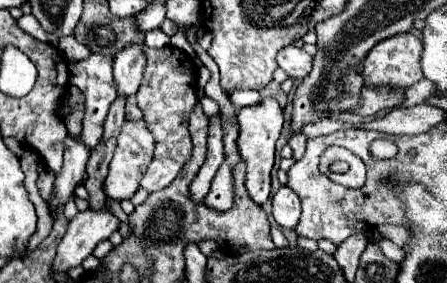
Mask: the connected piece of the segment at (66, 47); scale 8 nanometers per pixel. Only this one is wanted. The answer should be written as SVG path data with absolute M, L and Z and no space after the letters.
M74 35L61 38L58 50L65 60L72 63L86 59L86 57L89 57L92 53L88 47L79 43Z

